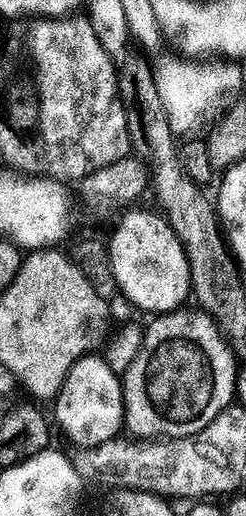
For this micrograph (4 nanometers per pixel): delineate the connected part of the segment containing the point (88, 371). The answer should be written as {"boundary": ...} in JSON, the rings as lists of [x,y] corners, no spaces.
{"boundary":[[[99,355],[83,356],[70,370],[59,396],[54,401],[56,420],[64,436],[80,450],[99,447],[125,431],[124,386],[121,377],[110,370],[107,359]]]}

